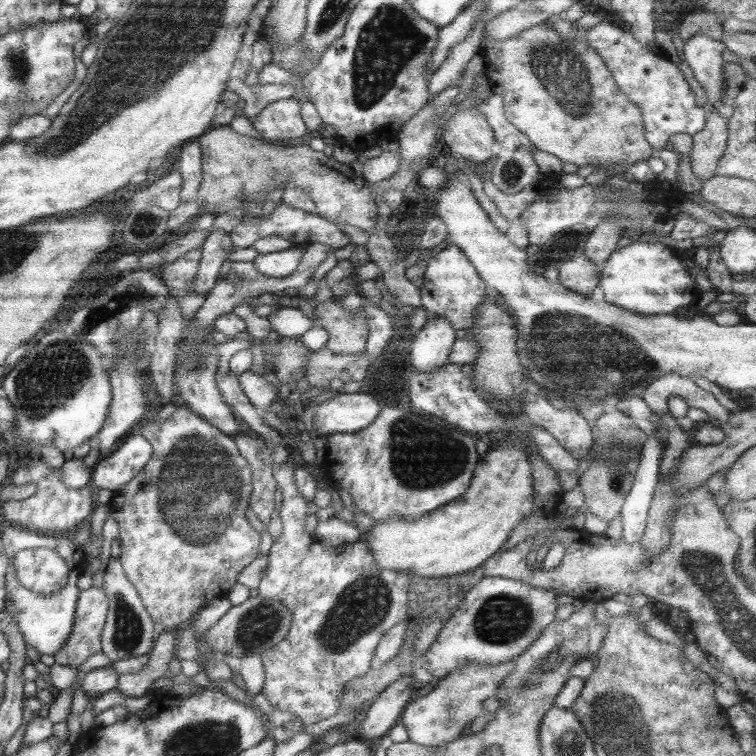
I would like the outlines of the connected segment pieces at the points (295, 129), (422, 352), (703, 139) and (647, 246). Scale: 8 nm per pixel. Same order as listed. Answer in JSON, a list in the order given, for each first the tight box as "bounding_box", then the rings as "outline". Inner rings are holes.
[{"bounding_box":[251,98,307,145],"outline":[[[285,98],[257,112],[251,124],[261,141],[267,144],[290,145],[298,142],[307,128],[299,115],[299,104],[293,98]]]},{"bounding_box":[408,316,455,372],"outline":[[[443,316],[426,320],[414,333],[408,352],[409,364],[416,372],[433,372],[447,363],[447,356],[455,340],[455,330]]]},{"bounding_box":[687,111,726,182],"outline":[[[713,111],[707,114],[705,124],[693,136],[691,150],[687,157],[691,163],[691,171],[701,182],[715,176],[715,165],[726,147],[726,118]]]},{"bounding_box":[598,241,703,316],"outline":[[[665,241],[632,242],[616,249],[598,270],[598,287],[603,300],[627,312],[641,316],[674,315],[689,312],[691,305],[702,302],[703,295],[696,289],[687,269],[687,255],[681,256]]]}]

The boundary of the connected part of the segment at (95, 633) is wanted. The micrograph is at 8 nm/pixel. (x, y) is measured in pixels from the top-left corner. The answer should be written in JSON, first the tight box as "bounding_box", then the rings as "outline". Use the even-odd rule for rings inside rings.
{"bounding_box":[53,588,108,668],"outline":[[[102,588],[81,590],[75,603],[73,625],[53,660],[61,666],[77,668],[88,656],[100,651],[100,634],[105,622],[108,600]]]}

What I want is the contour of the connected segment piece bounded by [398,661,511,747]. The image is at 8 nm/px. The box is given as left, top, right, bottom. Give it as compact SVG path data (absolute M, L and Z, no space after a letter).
M510 662L498 664L465 664L457 670L444 676L429 691L428 694L413 698L401 711L399 723L407 731L408 740L424 747L439 747L447 745L463 734L463 728L471 723L475 717L484 714L482 701L497 692L501 679L507 675L511 667Z

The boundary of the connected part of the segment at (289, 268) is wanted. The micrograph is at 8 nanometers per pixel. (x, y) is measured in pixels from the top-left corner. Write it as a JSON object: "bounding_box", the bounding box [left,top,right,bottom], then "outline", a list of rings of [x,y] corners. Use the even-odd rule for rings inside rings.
{"bounding_box":[252,245,304,279],"outline":[[[297,245],[290,250],[258,254],[253,259],[252,264],[259,274],[267,278],[282,279],[289,276],[297,268],[304,248],[303,245]]]}

